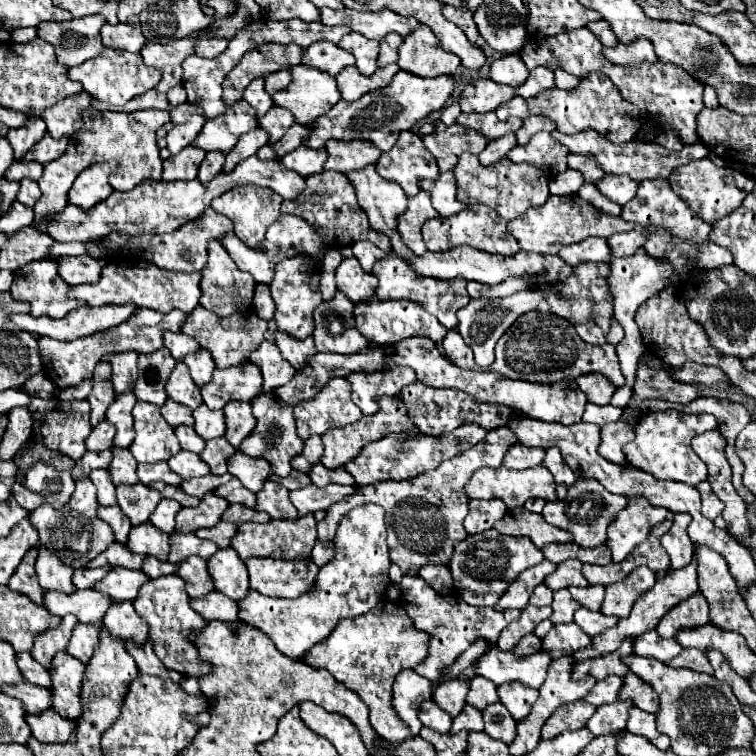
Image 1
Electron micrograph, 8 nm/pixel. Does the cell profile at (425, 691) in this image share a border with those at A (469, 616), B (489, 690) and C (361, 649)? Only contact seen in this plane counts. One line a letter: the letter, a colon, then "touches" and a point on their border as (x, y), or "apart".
A: touches (423, 676)
B: apart
C: touches (392, 706)

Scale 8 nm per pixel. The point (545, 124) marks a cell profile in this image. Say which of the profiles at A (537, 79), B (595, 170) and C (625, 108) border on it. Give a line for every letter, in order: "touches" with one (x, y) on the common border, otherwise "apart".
A: apart
B: apart
C: touches (543, 116)

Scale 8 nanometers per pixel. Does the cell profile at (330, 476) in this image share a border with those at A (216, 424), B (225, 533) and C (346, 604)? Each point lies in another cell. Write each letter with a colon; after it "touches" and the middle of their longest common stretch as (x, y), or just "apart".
A: apart
B: apart
C: apart

